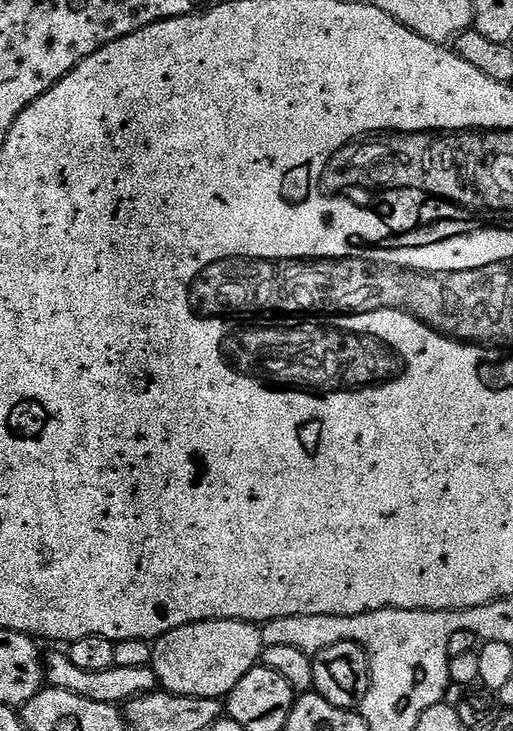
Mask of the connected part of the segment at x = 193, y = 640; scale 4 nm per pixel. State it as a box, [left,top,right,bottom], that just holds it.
[152,620,265,698]

